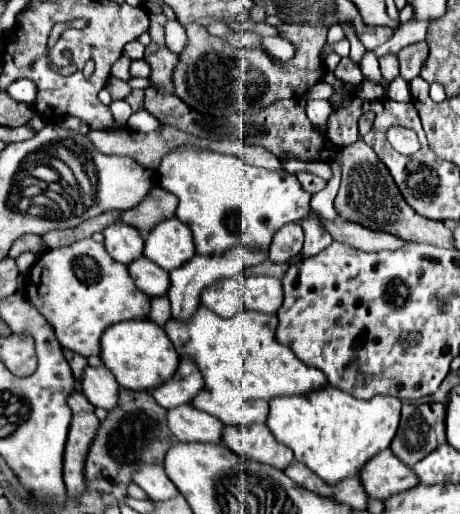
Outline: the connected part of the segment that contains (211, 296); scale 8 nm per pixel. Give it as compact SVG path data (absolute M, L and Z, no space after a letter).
M220 279L204 289L202 305L220 317L234 317L242 305L242 287L236 279Z

